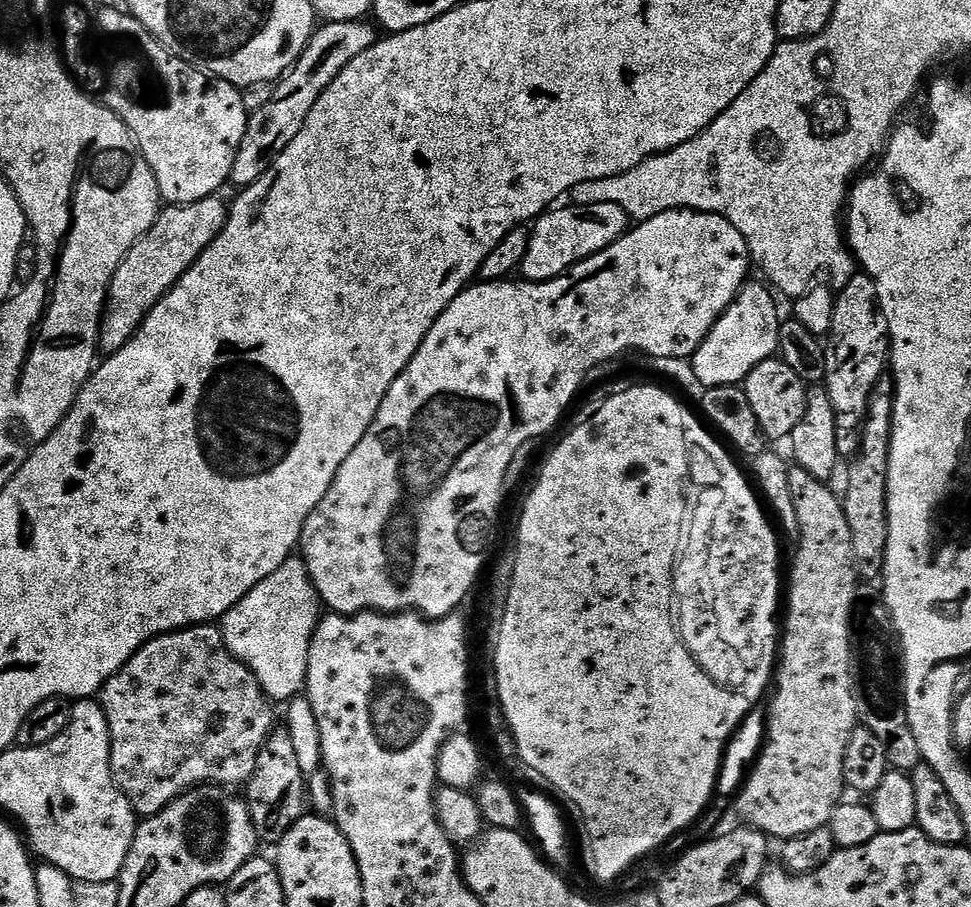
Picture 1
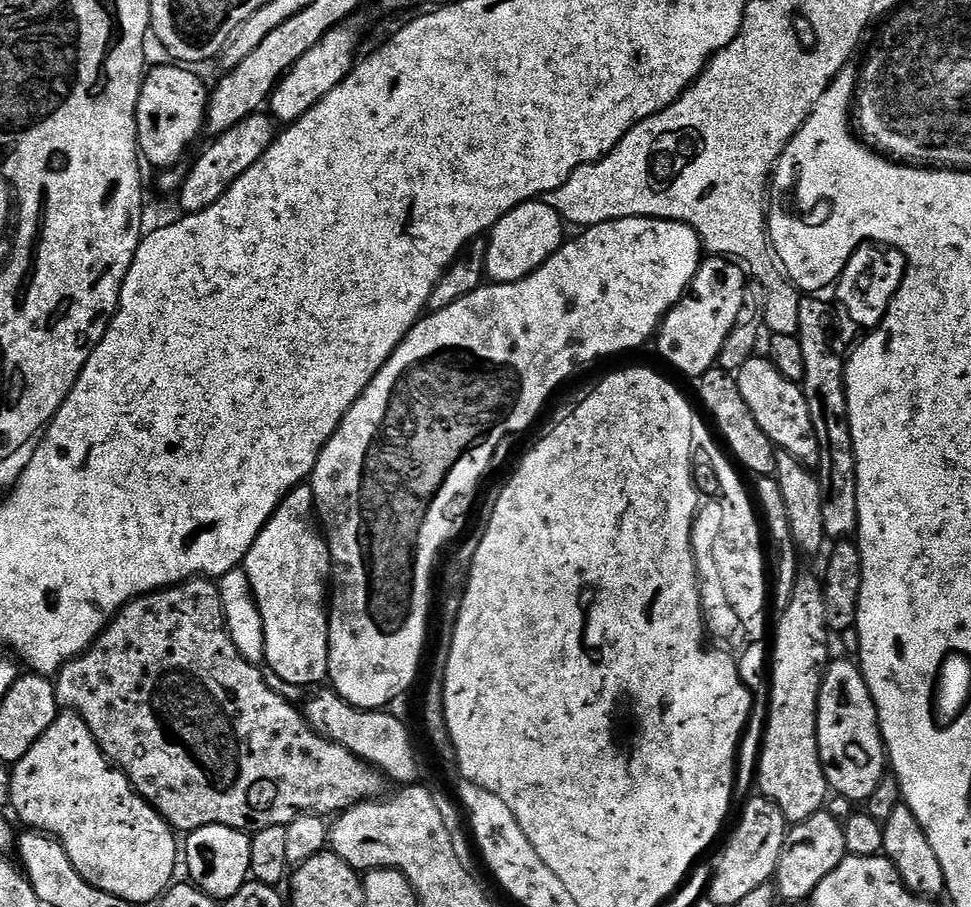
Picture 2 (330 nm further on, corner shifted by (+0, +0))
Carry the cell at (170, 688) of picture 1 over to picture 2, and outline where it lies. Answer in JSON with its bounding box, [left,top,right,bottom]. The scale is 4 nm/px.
[54,578,386,834]

